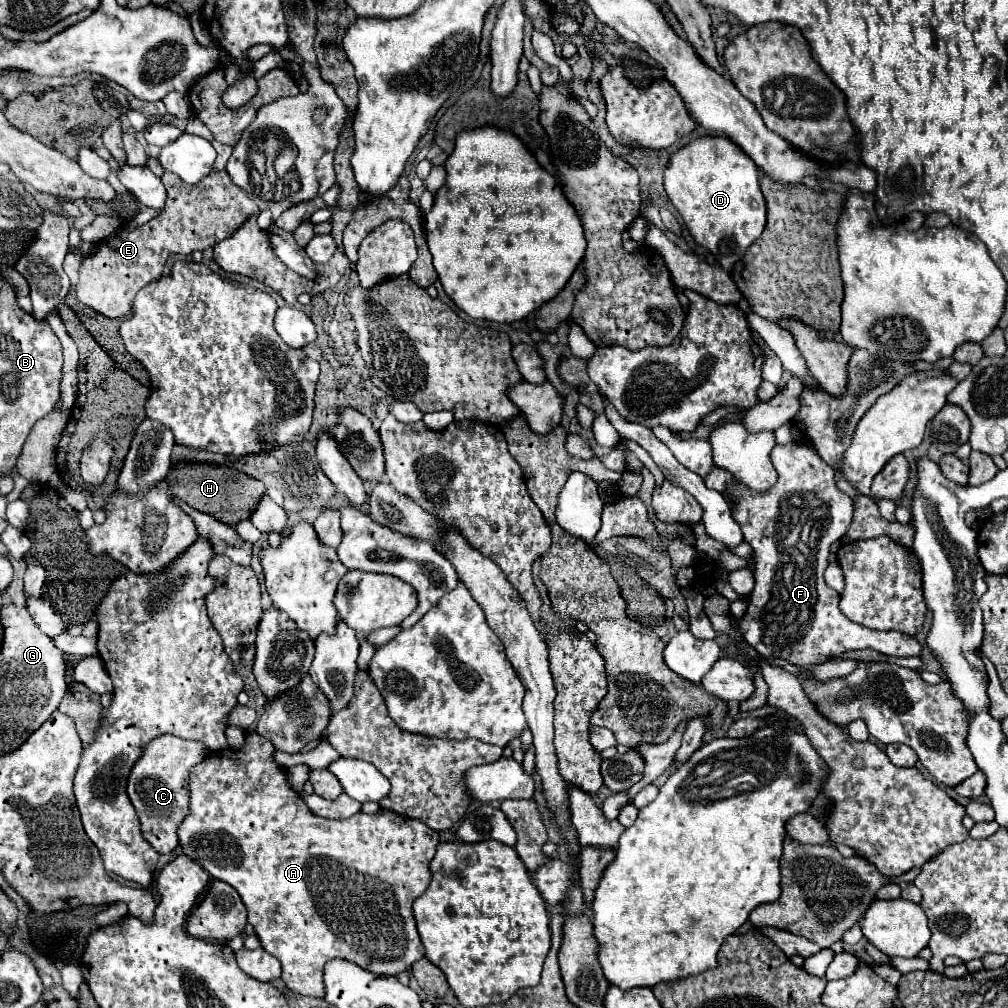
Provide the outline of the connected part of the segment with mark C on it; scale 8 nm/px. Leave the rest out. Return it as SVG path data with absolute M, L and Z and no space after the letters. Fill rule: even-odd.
M170 733L142 745L140 761L136 761L132 775L128 775L126 793L138 813L144 839L160 855L172 853L180 845L176 829L188 815L188 773L198 761L204 761L208 753L210 749L202 741L186 741Z

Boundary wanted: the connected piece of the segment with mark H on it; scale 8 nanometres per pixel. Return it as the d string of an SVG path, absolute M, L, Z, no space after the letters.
M178 463L170 469L166 483L168 483L168 489L172 489L176 497L186 501L190 507L202 513L208 513L232 527L244 519L250 519L252 509L256 509L256 505L260 503L260 497L264 497L266 493L264 483L240 471L234 471L232 467L210 465L210 463Z

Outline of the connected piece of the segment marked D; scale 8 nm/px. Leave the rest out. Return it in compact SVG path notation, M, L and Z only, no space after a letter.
M710 135L692 139L688 145L678 149L670 157L670 163L664 171L664 187L666 187L668 199L680 213L688 233L700 247L708 249L722 263L726 271L730 271L732 265L742 259L742 255L752 245L752 241L756 241L760 233L764 231L766 203L760 191L758 179L760 179L760 173L756 163L734 141L730 141L728 137L710 137Z

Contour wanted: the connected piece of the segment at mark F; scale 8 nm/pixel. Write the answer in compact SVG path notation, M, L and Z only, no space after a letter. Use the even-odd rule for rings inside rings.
M800 443L778 445L772 451L772 463L778 471L778 483L768 493L756 493L736 483L728 471L720 467L714 467L704 479L706 487L716 491L728 489L734 495L730 503L732 517L740 523L746 543L750 543L756 553L756 587L746 595L750 605L740 619L744 639L764 657L778 657L802 667L798 677L804 681L816 681L808 667L828 663L854 649L876 649L896 657L918 657L922 647L914 637L900 631L876 631L848 621L838 607L840 595L824 581L830 545L844 537L852 523L854 509L852 499L836 487L834 469ZM796 543L802 543L802 547L794 547Z

